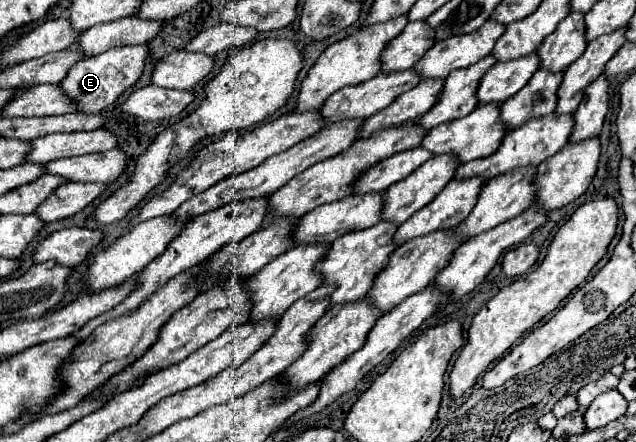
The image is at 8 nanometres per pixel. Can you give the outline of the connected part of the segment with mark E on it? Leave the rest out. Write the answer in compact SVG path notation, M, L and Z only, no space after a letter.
M146 44L112 48L110 52L102 52L98 56L76 62L68 70L66 78L58 82L58 86L76 104L78 114L98 114L102 108L110 106L126 88L130 88L140 78L146 54L148 54Z

